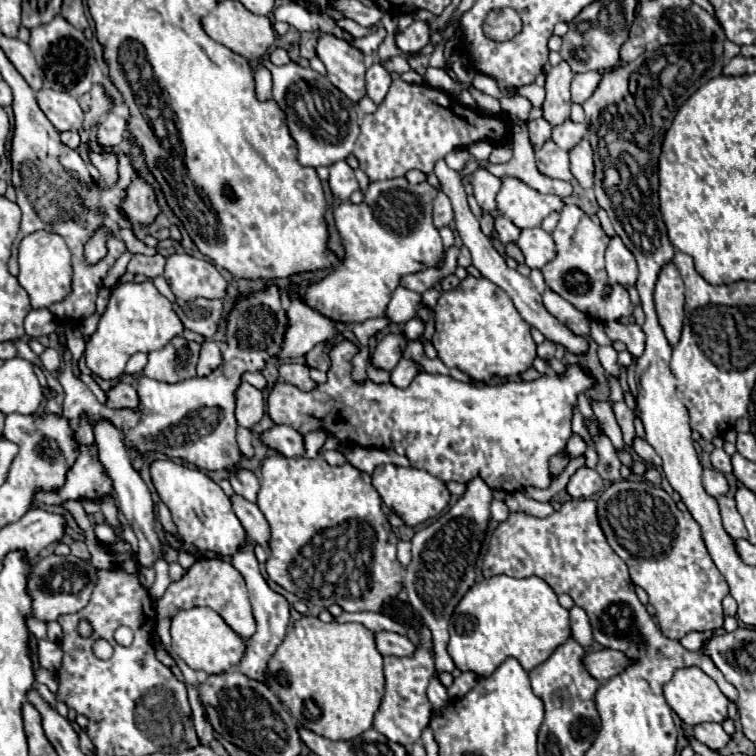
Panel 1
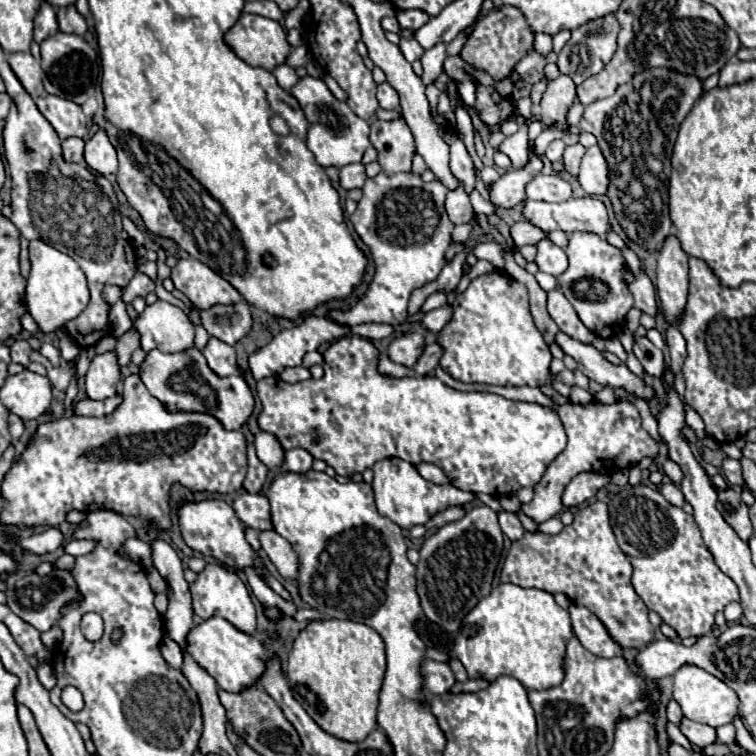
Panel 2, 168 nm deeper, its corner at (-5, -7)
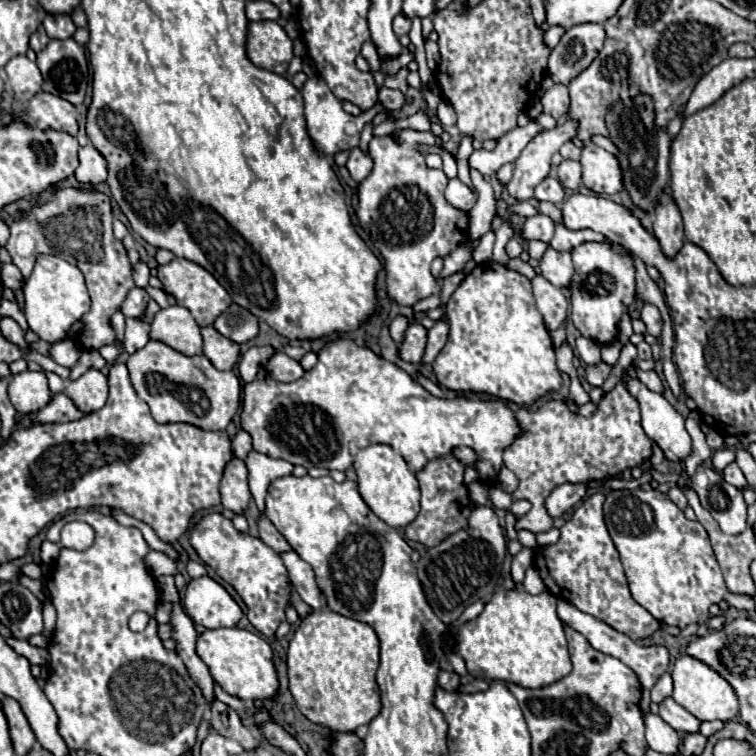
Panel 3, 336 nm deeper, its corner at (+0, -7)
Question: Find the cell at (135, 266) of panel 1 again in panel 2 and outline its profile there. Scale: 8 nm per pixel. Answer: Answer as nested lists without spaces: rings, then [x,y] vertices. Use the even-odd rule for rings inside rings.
[[[135,273],[135,277],[131,279],[131,283],[127,285],[127,289],[123,291],[123,303],[133,303],[135,297],[145,297],[153,289],[155,289],[155,283],[147,275]]]

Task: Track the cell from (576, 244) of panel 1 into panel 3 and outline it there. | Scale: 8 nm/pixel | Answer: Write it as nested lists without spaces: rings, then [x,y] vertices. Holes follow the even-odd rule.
[[[582,243],[572,249],[574,275],[570,283],[570,319],[574,327],[588,339],[598,343],[610,343],[616,339],[618,321],[622,311],[634,299],[634,265],[630,257],[616,255],[606,243]]]

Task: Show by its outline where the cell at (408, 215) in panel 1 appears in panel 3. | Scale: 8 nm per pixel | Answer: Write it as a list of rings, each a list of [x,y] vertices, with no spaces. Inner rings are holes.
[[[404,129],[400,131],[400,141],[402,143],[396,143],[390,135],[370,141],[374,167],[358,185],[360,203],[356,217],[384,259],[386,295],[398,305],[412,307],[416,301],[440,291],[430,273],[430,263],[436,257],[448,255],[468,237],[468,215],[454,211],[454,207],[446,203],[444,189],[448,177],[442,169],[428,169],[424,155],[414,149],[416,143],[434,145],[436,137],[432,131]]]

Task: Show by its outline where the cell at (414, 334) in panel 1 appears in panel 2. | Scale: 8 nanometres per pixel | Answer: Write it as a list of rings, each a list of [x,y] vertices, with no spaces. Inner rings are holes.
[[[443,305],[443,307],[435,309],[435,311],[425,313],[425,317],[421,319],[421,323],[423,323],[425,329],[429,329],[433,333],[439,333],[451,321],[451,315],[453,315],[451,305]]]

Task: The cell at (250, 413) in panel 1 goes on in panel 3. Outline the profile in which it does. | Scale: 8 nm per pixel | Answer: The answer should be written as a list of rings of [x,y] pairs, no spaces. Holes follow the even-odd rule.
[[[148,341],[148,345],[142,351],[136,351],[130,359],[128,359],[128,371],[130,371],[130,379],[132,385],[136,389],[136,393],[148,403],[152,417],[158,423],[192,423],[196,427],[202,427],[206,431],[220,431],[226,429],[228,423],[232,421],[232,417],[236,415],[238,407],[240,407],[240,381],[234,375],[233,371],[218,371],[216,367],[212,367],[212,363],[204,357],[204,355],[182,355],[170,347],[166,347],[164,343],[158,341]]]

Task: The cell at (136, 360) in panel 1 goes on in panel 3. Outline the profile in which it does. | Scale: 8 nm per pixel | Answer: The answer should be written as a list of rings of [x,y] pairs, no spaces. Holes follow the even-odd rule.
[[[126,319],[126,337],[124,337],[124,347],[128,355],[134,355],[136,351],[140,351],[148,341],[148,331],[150,325],[140,321],[140,319]]]

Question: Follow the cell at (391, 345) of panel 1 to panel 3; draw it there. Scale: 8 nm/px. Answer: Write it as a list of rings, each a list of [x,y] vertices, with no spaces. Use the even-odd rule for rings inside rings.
[[[416,323],[406,329],[398,355],[406,363],[420,363],[424,347],[426,347],[426,329],[420,323]]]

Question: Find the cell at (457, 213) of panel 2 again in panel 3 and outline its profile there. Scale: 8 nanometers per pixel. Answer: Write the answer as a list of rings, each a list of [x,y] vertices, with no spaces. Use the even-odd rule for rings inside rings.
[[[450,179],[444,197],[452,207],[456,207],[462,213],[468,213],[476,203],[476,195],[460,179]]]

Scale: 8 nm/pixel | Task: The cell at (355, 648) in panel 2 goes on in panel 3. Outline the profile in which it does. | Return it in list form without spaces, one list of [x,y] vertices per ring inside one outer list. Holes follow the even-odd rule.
[[[314,611],[306,619],[302,619],[296,629],[290,647],[288,647],[288,679],[290,693],[298,709],[318,725],[324,725],[332,731],[348,733],[356,731],[360,725],[368,725],[380,713],[380,691],[376,685],[376,671],[380,665],[380,643],[374,629],[356,619],[346,619],[342,615],[334,615],[332,611]]]

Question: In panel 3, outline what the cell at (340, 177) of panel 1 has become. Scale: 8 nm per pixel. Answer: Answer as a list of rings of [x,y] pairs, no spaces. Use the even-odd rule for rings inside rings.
[[[358,147],[354,151],[350,151],[350,157],[348,157],[348,163],[346,163],[346,169],[350,173],[350,177],[360,183],[362,179],[366,179],[366,175],[372,171],[372,163],[370,163],[370,157],[364,155]]]

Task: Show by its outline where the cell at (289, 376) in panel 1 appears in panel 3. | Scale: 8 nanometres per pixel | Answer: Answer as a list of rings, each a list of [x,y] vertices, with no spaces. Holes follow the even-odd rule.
[[[276,353],[270,363],[266,365],[266,371],[270,371],[270,375],[282,383],[290,383],[290,381],[296,381],[304,375],[304,369],[300,367],[298,361],[290,359],[286,353]]]

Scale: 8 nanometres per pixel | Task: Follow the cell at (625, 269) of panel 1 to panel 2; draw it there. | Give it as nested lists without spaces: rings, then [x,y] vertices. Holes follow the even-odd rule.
[[[631,271],[625,273],[625,281],[629,283],[629,291],[635,299],[635,307],[641,309],[643,313],[657,317],[657,299],[655,299],[655,287],[649,281],[649,277],[645,273],[639,273],[637,277],[633,277]]]

